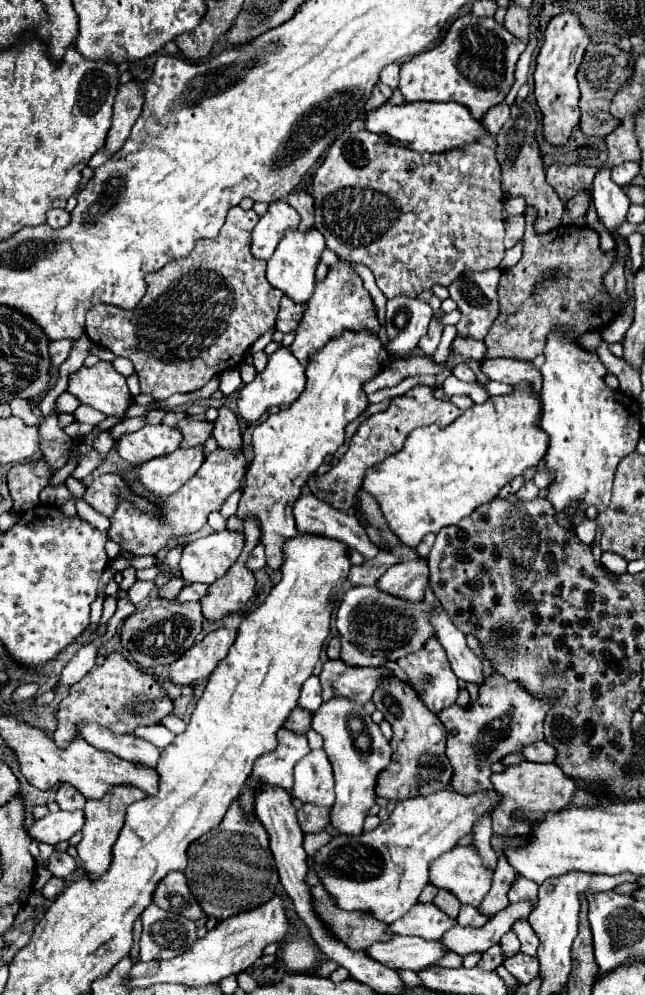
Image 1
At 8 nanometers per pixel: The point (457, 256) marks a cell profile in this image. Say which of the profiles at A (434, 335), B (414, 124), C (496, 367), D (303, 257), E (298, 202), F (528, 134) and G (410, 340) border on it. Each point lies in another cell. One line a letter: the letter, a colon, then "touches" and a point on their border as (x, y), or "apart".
A: apart
B: touches (411, 148)
C: apart
D: touches (320, 234)
E: touches (313, 206)
F: touches (500, 174)
G: touches (402, 294)

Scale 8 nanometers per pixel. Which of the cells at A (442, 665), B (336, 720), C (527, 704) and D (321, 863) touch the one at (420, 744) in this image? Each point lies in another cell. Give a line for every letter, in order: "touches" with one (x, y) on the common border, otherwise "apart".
A: touches (426, 706)
B: touches (384, 767)
C: touches (445, 749)
D: touches (423, 795)

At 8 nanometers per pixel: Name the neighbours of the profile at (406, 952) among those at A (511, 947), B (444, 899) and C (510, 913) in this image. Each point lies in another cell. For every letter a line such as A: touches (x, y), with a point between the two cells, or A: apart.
A: apart
B: apart
C: touches (443, 945)

